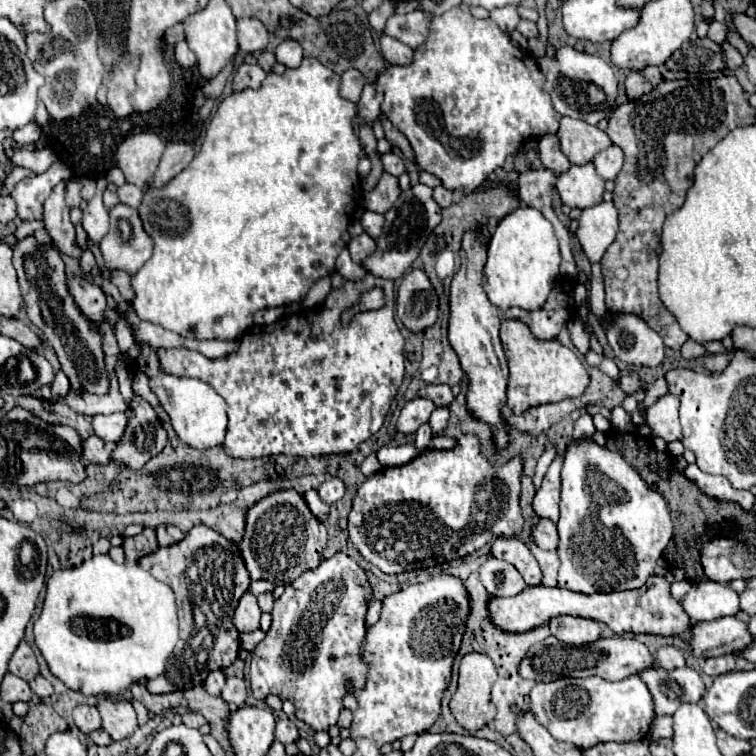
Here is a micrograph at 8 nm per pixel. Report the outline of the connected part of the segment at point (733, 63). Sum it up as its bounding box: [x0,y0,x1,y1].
[720,41,742,69]

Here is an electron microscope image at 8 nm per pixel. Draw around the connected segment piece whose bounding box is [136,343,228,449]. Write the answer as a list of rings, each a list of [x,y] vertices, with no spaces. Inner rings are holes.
[[[136,343],[136,347],[140,349],[140,355],[136,359],[138,361],[136,371],[144,373],[148,377],[150,389],[158,397],[162,409],[168,413],[172,427],[178,433],[180,441],[194,449],[210,449],[210,447],[222,445],[224,435],[226,435],[226,425],[228,425],[228,415],[226,415],[228,405],[224,403],[224,399],[212,387],[208,387],[208,383],[204,383],[200,379],[176,377],[176,375],[164,373],[160,369],[160,359],[158,359],[156,347],[146,345],[146,343]]]

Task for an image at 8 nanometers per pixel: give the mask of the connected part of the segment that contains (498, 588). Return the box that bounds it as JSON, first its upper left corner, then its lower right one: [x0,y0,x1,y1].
[480,555,526,597]

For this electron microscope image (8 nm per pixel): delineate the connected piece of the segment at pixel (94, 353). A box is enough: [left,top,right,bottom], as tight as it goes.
[14,237,110,395]

